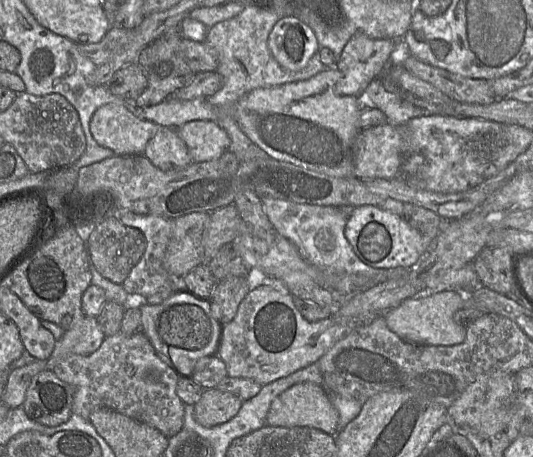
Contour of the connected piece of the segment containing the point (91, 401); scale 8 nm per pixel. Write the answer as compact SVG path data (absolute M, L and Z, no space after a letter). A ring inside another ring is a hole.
M142 331L132 335L118 332L106 336L95 352L67 355L52 371L74 388L72 413L85 420L89 420L93 411L107 408L152 426L167 438L183 428L185 404L176 393L180 376L171 364L159 357Z

